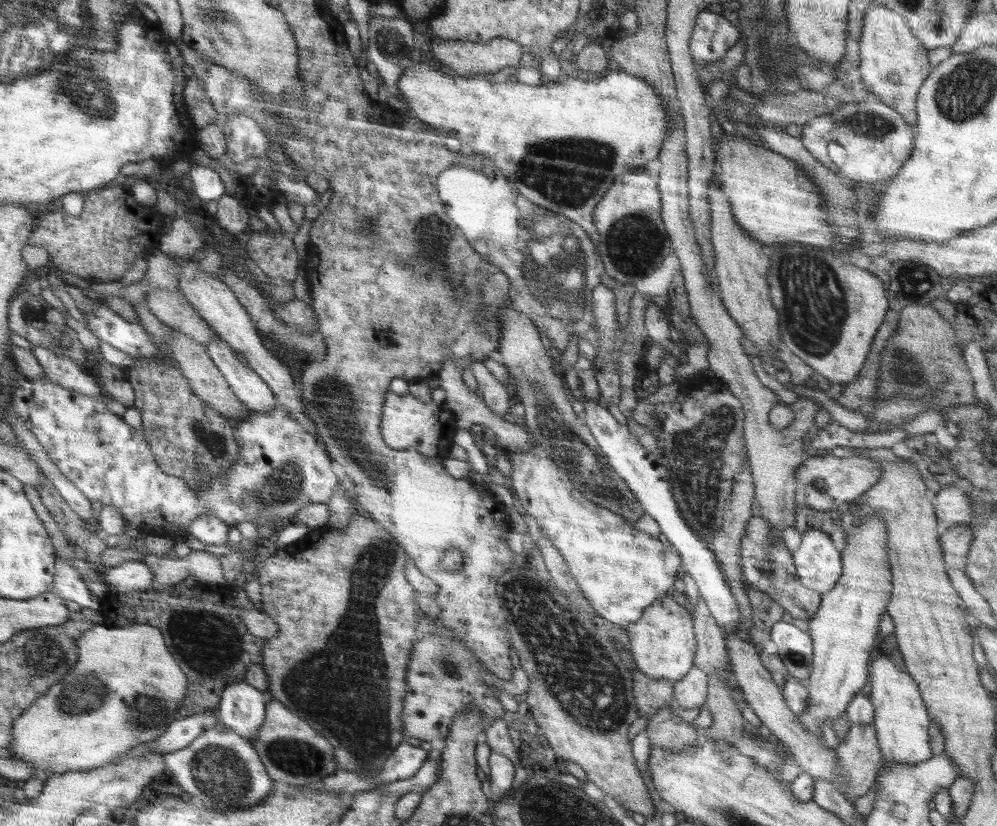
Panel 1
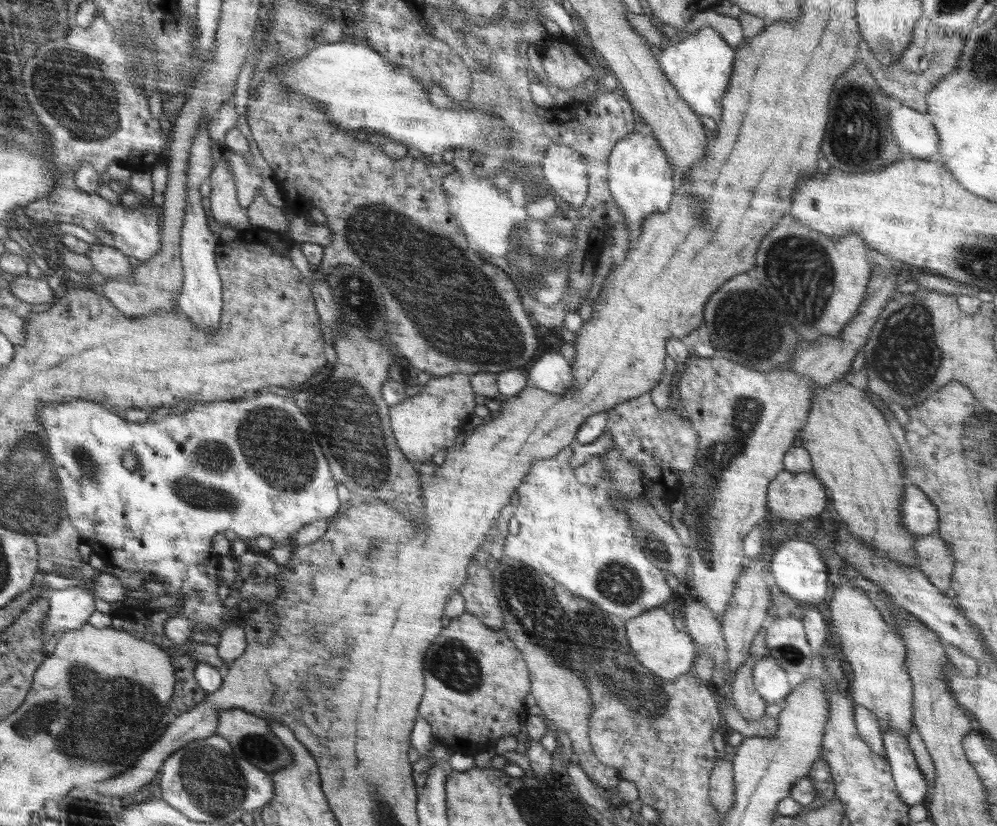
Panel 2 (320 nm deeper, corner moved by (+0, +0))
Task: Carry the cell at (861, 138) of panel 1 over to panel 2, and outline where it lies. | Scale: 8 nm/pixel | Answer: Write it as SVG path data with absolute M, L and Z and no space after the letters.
M889 99L889 120L891 135L902 149L904 158L940 160L939 136L932 124L931 116L922 114L909 106Z

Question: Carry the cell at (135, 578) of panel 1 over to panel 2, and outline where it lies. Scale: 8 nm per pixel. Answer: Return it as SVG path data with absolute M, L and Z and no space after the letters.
M79 582L68 589L56 589L50 592L50 612L45 620L42 632L46 638L52 638L56 632L76 630L88 622L95 611L94 600L97 598L86 582Z

